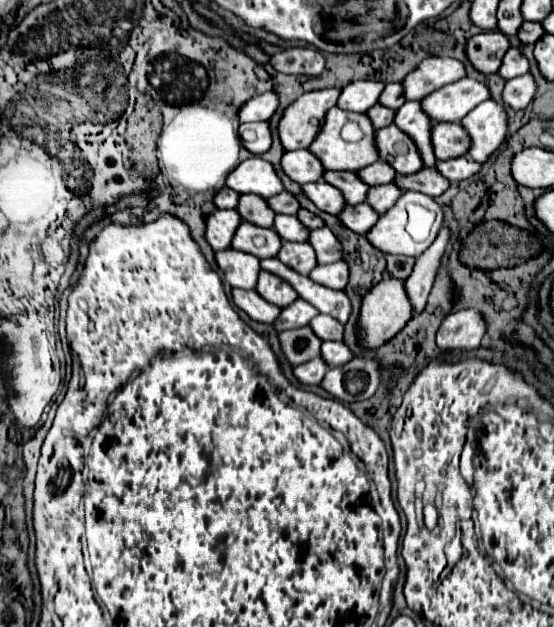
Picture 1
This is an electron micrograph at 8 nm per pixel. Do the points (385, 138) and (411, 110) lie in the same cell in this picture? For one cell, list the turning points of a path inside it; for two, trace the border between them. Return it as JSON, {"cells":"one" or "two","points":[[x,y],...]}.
{"cells":"two","points":[[394,124],[396,124],[400,129],[402,129],[404,133],[407,133],[416,142],[416,147],[420,150],[420,155],[423,157],[424,167]]}

